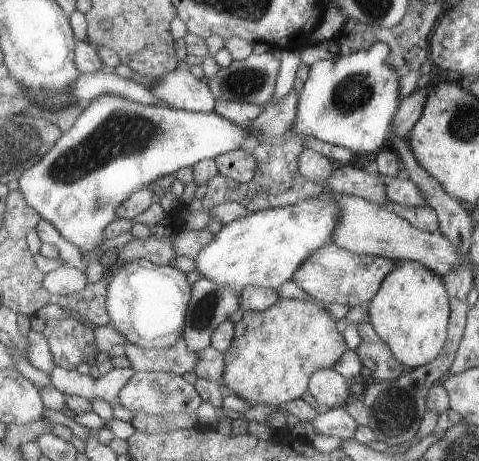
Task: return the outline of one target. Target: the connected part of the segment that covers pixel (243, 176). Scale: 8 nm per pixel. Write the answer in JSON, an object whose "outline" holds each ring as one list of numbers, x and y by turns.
{"outline":[[246,145,217,156,215,162,217,162,220,174,240,184,251,182,257,174,257,168,261,166,260,160,263,159,255,156,254,151,253,145]]}

